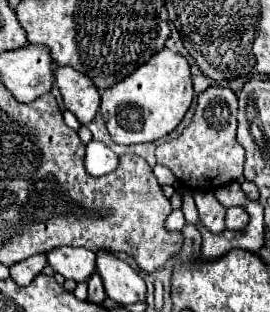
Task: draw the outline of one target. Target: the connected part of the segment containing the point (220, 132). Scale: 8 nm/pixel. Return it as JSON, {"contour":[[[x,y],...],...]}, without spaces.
{"contour":[[[211,86],[197,96],[197,108],[191,124],[183,134],[171,142],[157,146],[157,164],[173,170],[177,180],[191,190],[207,186],[215,190],[227,182],[239,180],[243,176],[245,150],[235,140],[237,130],[237,96],[231,88]]]}

